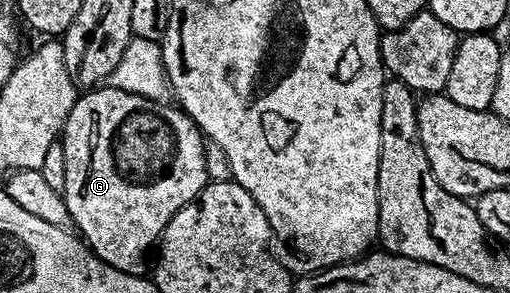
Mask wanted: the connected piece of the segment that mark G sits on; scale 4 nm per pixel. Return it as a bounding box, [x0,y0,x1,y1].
[62,84,210,274]

